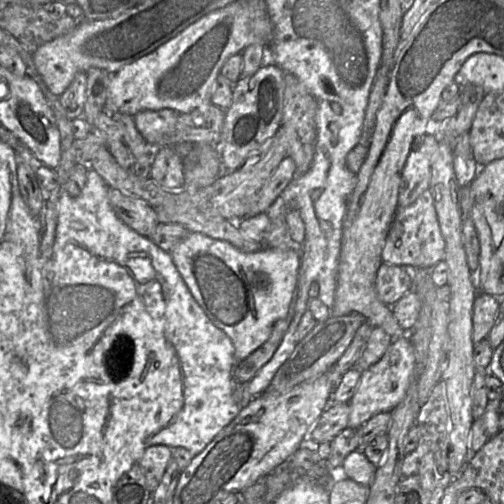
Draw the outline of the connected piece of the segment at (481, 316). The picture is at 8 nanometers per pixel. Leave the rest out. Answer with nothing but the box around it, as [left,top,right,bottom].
[473,293,500,346]

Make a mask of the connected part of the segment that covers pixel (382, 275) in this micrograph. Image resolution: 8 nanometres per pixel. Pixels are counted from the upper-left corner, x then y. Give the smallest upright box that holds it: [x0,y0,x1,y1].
[376,262,413,306]

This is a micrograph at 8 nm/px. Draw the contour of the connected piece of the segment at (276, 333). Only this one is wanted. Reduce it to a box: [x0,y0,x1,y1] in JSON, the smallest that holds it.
[233,287,297,387]

